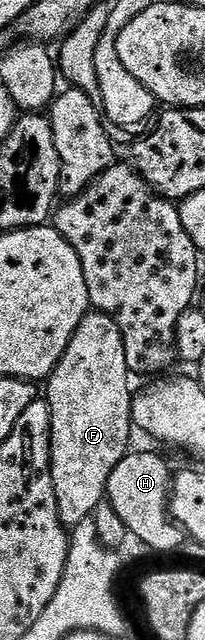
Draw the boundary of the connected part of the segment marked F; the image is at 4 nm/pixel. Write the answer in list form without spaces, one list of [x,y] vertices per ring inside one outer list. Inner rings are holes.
[[[91,310],[72,333],[64,357],[44,383],[44,398],[50,407],[52,485],[60,521],[68,529],[91,518],[101,503],[103,506],[108,477],[131,450],[134,405],[130,382],[120,325],[102,311]]]

